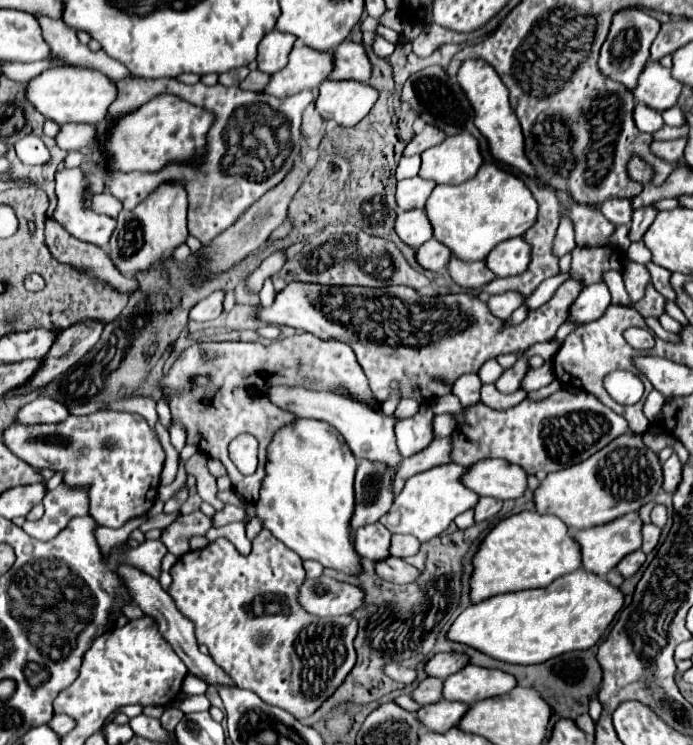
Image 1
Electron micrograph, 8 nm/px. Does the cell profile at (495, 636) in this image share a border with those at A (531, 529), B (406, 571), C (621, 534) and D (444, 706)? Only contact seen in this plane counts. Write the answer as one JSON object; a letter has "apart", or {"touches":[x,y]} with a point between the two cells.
{"A":{"touches":[526,589]},"B":"apart","C":{"touches":[593,572]},"D":"apart"}

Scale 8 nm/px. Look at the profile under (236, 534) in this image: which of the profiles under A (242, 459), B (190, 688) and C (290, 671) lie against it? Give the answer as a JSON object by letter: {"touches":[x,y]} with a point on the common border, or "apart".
{"A":"apart","B":"apart","C":{"touches":[234,545]}}

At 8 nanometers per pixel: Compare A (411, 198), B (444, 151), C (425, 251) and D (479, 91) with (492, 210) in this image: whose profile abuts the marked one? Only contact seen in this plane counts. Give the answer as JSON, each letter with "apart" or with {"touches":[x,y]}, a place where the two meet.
{"A":{"touches":[429,195]},"B":{"touches":[462,182]},"C":{"touches":[444,245]},"D":{"touches":[504,165]}}

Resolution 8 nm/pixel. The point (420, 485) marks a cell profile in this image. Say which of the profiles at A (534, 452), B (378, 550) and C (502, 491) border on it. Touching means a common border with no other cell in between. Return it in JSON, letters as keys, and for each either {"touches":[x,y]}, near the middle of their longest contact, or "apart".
{"A":{"touches":[459,464]},"B":{"touches":[385,527]},"C":{"touches":[467,485]}}

